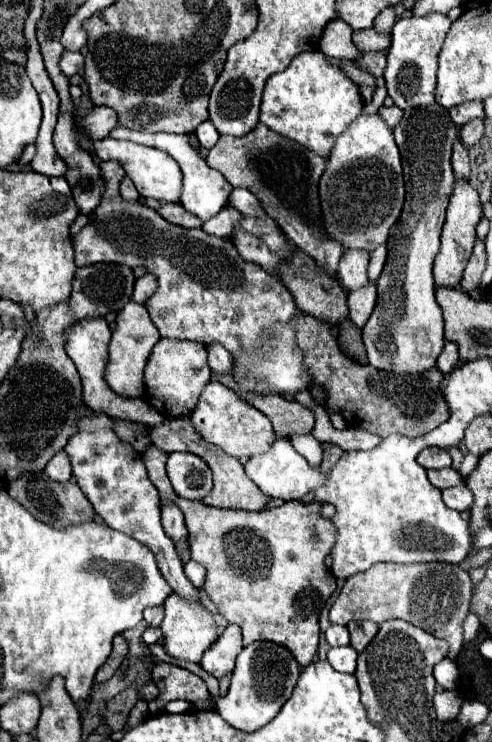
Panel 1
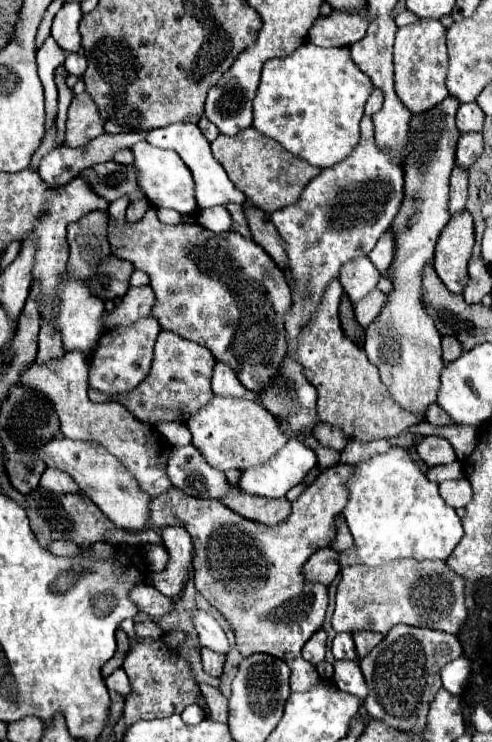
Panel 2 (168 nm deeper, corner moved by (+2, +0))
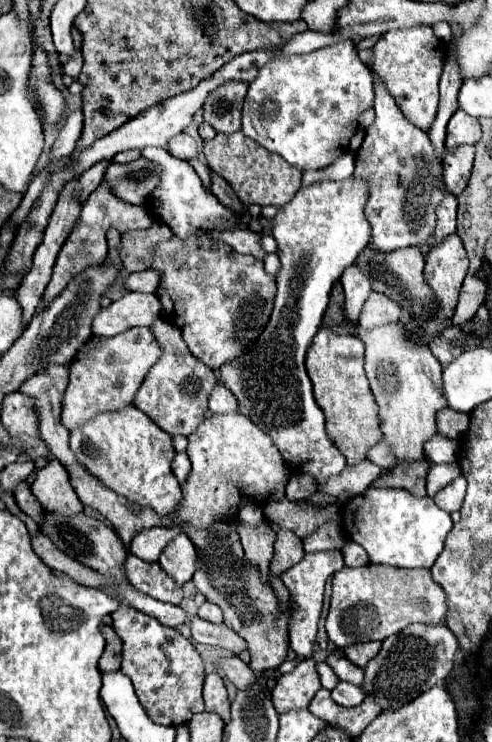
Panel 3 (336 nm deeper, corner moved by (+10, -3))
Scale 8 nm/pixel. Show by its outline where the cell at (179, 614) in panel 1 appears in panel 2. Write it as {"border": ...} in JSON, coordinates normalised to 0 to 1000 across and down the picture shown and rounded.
{"border":[[[337,709],[325,720],[346,747],[346,757],[333,771],[305,774],[301,784],[313,787],[333,803],[354,809],[366,803],[374,782],[390,763],[390,725],[370,709]]]}

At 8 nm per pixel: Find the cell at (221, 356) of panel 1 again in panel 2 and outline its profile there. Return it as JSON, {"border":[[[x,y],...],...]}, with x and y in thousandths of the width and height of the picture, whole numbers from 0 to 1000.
{"border":[[[439,488],[439,493],[435,493],[431,526],[435,526],[435,531],[447,531],[447,534],[516,536],[516,534],[504,534],[508,528],[488,518],[488,512],[476,504],[476,499],[463,491],[455,491],[455,488]]]}

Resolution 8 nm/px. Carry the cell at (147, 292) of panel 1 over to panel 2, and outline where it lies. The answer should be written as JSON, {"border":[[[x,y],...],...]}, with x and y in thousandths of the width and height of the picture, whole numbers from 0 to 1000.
{"border":[[[264,385],[248,410],[232,415],[228,423],[211,423],[211,437],[220,442],[272,437],[280,429],[301,426],[313,412],[313,394],[305,385]]]}

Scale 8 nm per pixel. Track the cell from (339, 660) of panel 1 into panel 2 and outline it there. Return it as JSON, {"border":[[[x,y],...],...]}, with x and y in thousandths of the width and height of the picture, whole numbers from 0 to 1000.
{"border":[[[679,889],[679,922],[711,935],[724,935],[732,943],[744,941],[744,919],[732,906],[732,898],[720,889]]]}

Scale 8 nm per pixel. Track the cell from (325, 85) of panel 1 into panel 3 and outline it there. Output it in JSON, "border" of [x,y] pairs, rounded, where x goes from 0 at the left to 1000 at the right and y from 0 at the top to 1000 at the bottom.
{"border":[[[699,55],[533,90],[496,133],[492,177],[614,230],[654,228],[707,204],[728,158],[752,144],[760,144],[760,101],[728,80],[720,58]]]}

